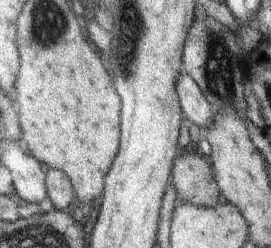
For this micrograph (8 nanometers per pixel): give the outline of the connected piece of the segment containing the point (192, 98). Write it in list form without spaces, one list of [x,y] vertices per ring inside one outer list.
[[[183,69],[176,81],[176,89],[183,117],[190,124],[198,125],[204,132],[215,117],[210,103],[204,97],[204,93],[196,85],[196,81]]]

